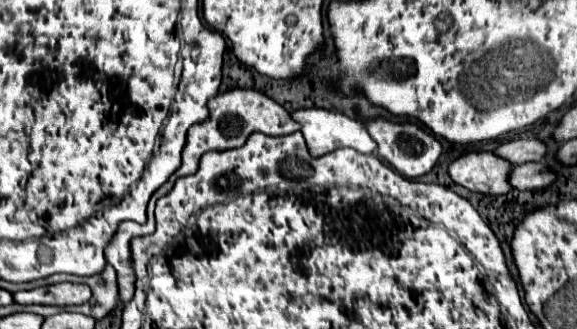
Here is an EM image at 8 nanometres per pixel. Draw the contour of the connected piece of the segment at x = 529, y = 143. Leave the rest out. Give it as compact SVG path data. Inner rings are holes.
M519 138L519 140L501 144L495 152L513 164L525 164L525 162L533 162L533 160L535 162L543 160L547 154L547 144L539 138L533 138L533 140Z

